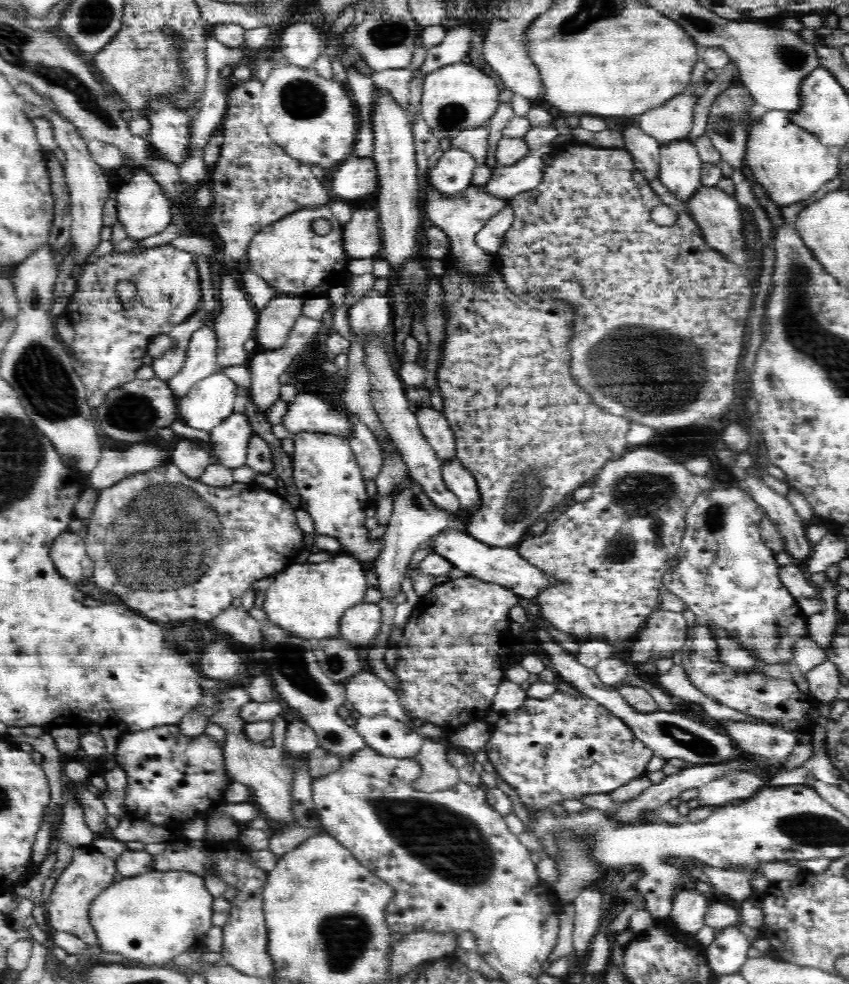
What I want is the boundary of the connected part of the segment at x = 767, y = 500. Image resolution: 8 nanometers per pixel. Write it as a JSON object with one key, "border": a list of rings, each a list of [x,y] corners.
{"border":[[[754,475],[743,476],[738,485],[749,490],[754,500],[774,521],[784,540],[785,552],[796,560],[809,559],[815,553],[815,545],[806,537],[805,522],[798,517],[786,496],[776,493]]]}

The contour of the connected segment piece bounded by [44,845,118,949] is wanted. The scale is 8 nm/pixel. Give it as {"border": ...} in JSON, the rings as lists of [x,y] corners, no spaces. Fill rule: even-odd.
{"border":[[[90,845],[75,847],[71,862],[56,878],[51,897],[44,906],[50,926],[58,933],[74,935],[86,944],[96,944],[99,949],[100,939],[91,921],[91,910],[94,908],[94,902],[106,888],[116,883],[116,874],[116,861],[112,858]]]}

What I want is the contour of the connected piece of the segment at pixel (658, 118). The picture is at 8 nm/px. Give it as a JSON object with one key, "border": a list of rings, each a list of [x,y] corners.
{"border":[[[686,90],[686,92],[672,98],[670,102],[666,102],[666,104],[663,104],[662,106],[654,108],[652,112],[640,114],[640,116],[636,116],[636,118],[640,118],[639,125],[642,127],[642,131],[646,132],[646,134],[653,137],[661,145],[674,144],[674,142],[684,141],[688,139],[689,131],[691,130],[693,107],[697,98],[698,96],[692,99],[692,97],[690,97],[690,93],[688,93],[688,90]]]}

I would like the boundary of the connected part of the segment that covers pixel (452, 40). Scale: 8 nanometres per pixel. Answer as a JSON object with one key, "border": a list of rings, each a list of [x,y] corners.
{"border":[[[468,26],[448,30],[442,44],[427,49],[427,57],[420,67],[421,72],[430,73],[442,66],[460,62],[466,58],[470,46],[471,32]]]}

